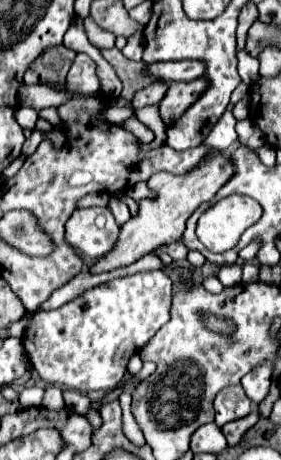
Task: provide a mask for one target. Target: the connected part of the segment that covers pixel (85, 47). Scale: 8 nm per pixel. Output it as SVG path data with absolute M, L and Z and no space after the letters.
M75 17L73 23L71 23L71 29L65 33L65 47L73 49L73 51L79 51L79 53L87 53L91 59L93 59L93 53L97 51L97 47L93 47L87 39L87 33L85 33L85 27L83 27L83 19L81 17Z

